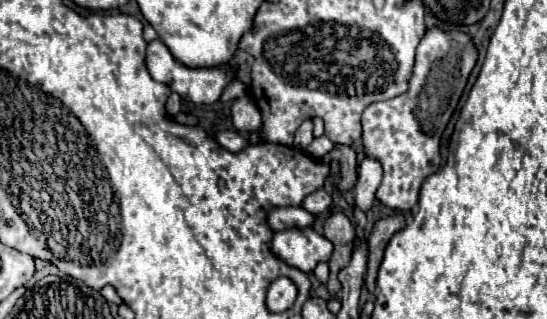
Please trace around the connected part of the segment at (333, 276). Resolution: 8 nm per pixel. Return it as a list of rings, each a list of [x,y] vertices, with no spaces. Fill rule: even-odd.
[[[334,213],[324,223],[324,237],[330,239],[330,243],[334,245],[334,253],[328,261],[330,279],[328,279],[328,285],[326,285],[330,295],[338,295],[340,289],[342,289],[340,281],[338,281],[338,271],[344,269],[350,263],[354,235],[356,235],[354,227],[352,227],[350,219],[344,213]]]

